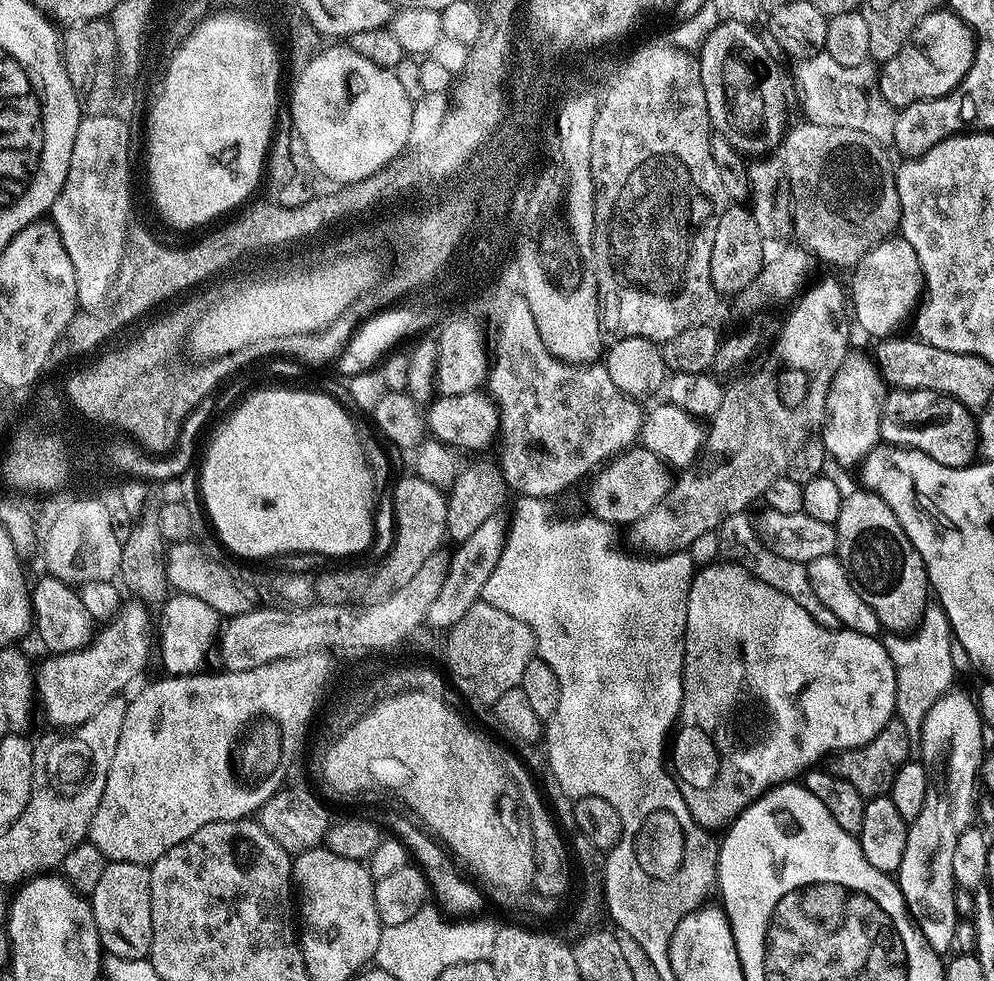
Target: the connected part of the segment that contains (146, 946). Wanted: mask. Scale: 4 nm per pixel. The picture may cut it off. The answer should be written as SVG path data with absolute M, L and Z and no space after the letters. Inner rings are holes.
M117 860L105 867L98 886L90 894L92 916L96 919L96 928L100 931L100 940L104 943L108 956L117 956L119 960L143 960L152 950L152 895L150 894L151 871L145 865L131 864Z

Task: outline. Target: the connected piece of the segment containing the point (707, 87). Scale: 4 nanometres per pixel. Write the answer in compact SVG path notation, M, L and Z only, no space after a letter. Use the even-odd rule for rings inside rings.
M733 20L717 23L701 43L705 44L700 48L698 63L711 127L723 136L725 142L735 148L737 152L741 154L749 152L752 155L750 157L760 158L771 153L773 151L771 148L779 149L782 137L786 132L786 125L784 126L784 80L780 77L779 66L772 61L772 56L768 53L769 45L767 43L764 45L751 32L752 30L749 25L739 24Z

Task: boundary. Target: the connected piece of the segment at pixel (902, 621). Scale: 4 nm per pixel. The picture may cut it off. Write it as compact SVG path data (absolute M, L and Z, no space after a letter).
M859 491L844 496L834 525L834 548L854 590L874 610L876 624L889 628L889 633L904 634L921 623L928 596L930 600L924 557L910 542L884 497L876 492Z

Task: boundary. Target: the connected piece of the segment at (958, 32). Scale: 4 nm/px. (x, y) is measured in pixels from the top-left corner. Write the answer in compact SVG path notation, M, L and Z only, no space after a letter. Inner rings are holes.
M937 10L922 17L918 26L912 31L912 36L898 50L894 58L890 58L882 68L882 80L888 83L883 89L884 99L897 109L908 108L918 100L939 100L957 91L964 81L964 76L970 70L972 59L976 56L978 40L971 28L951 10Z

